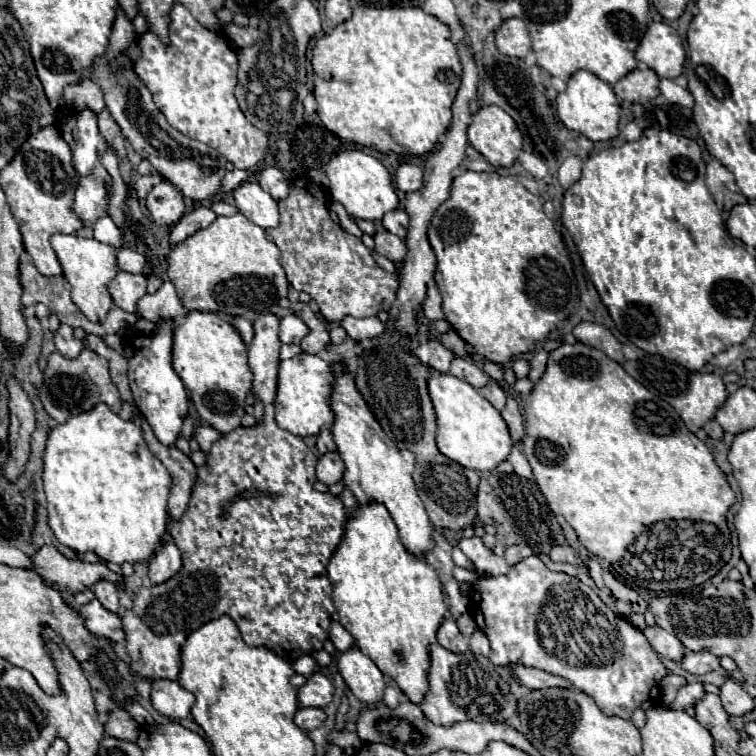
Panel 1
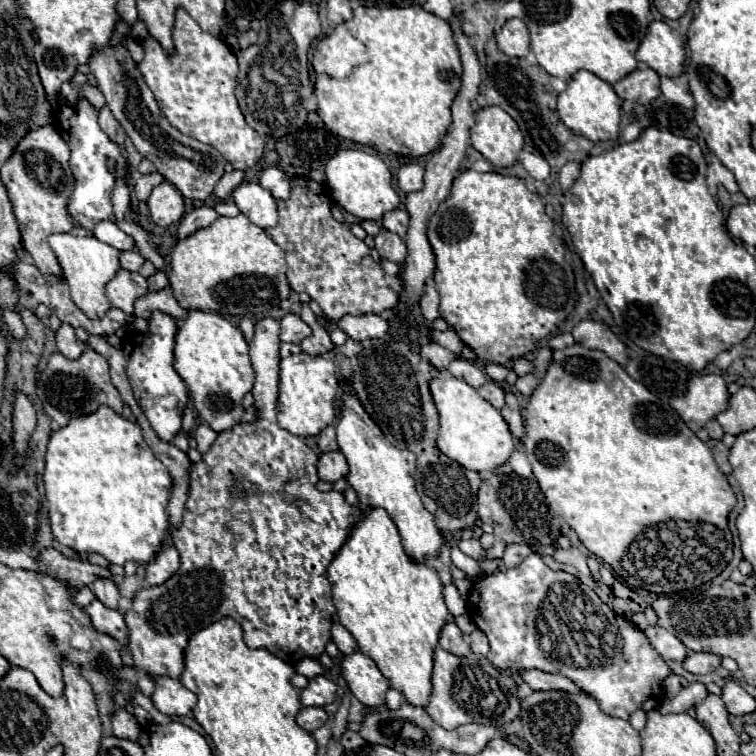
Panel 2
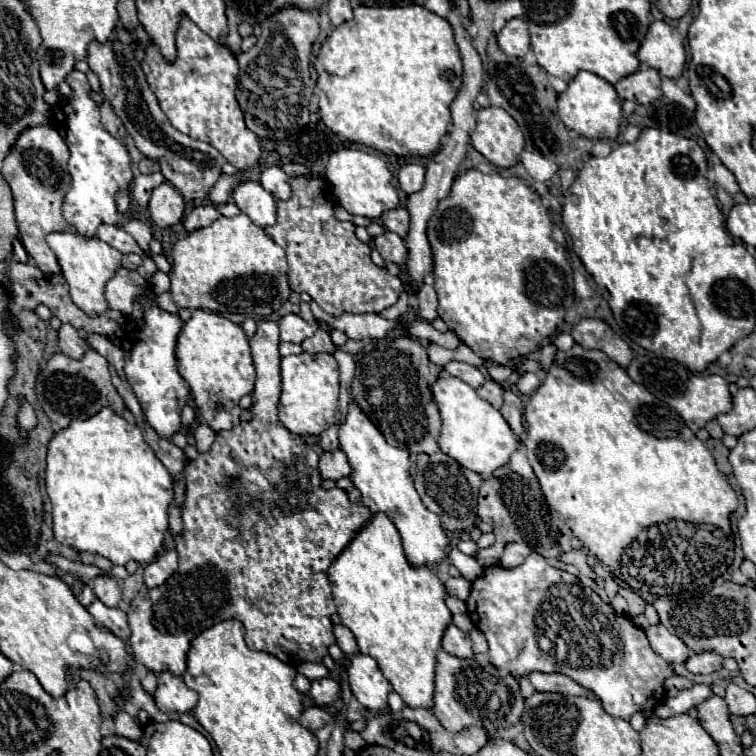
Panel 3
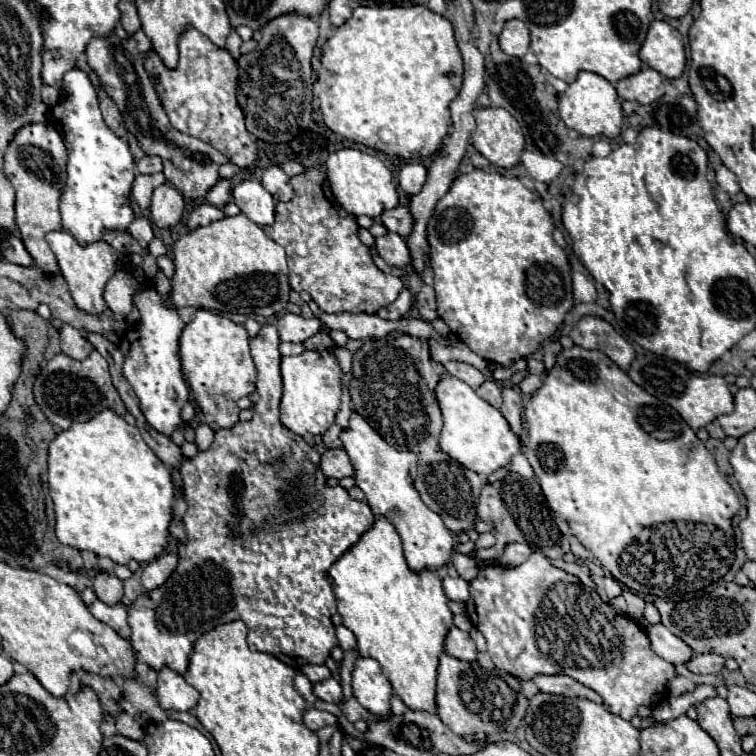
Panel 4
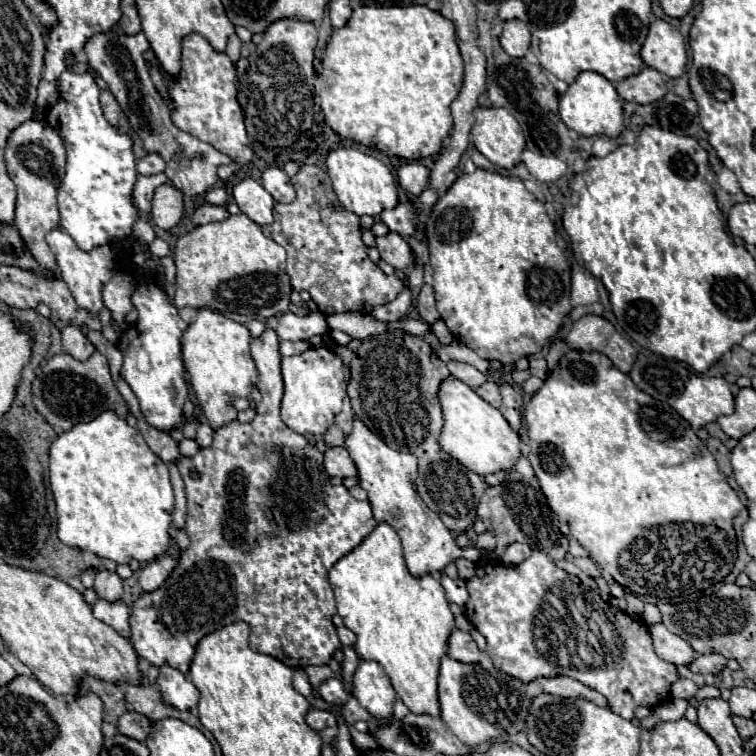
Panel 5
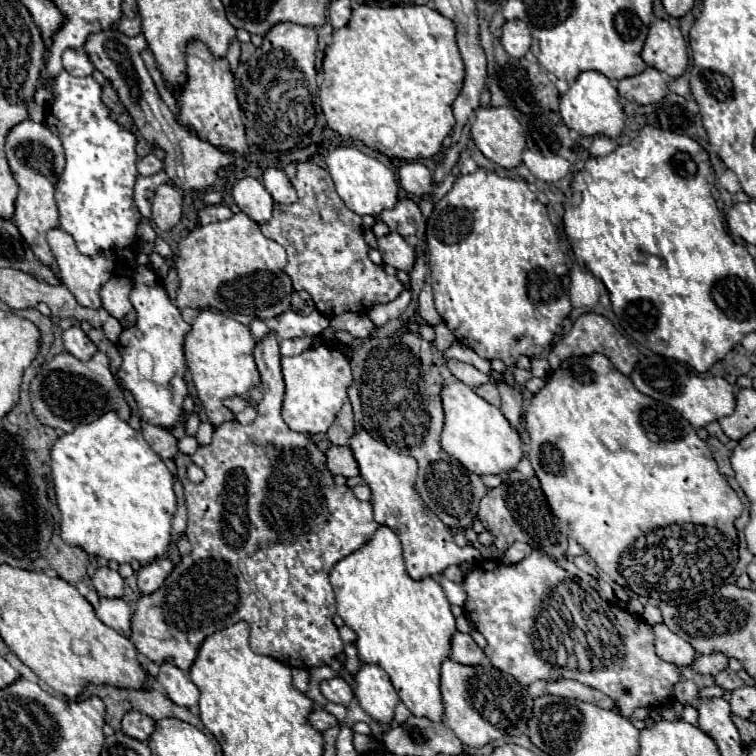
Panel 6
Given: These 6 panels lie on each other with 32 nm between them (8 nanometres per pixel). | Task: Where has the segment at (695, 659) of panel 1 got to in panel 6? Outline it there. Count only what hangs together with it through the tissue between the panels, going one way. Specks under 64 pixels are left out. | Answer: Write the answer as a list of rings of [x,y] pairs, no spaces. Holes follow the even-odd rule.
[[[708,654],[708,656],[698,656],[692,664],[692,670],[700,672],[700,674],[710,674],[716,676],[718,672],[722,672],[724,668],[728,668],[728,656],[726,654]]]

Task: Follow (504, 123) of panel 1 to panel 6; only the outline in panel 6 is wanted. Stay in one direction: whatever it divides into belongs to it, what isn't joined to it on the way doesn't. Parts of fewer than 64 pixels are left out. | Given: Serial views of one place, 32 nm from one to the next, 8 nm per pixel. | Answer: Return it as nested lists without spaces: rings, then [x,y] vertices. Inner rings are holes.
[[[478,108],[472,140],[488,160],[502,168],[522,164],[526,134],[510,108]]]

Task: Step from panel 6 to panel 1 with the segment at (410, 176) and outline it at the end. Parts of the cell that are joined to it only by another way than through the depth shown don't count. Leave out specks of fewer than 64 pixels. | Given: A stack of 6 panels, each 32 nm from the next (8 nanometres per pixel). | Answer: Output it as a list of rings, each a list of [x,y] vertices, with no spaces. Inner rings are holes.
[[[402,164],[396,172],[396,186],[402,192],[416,192],[422,188],[422,168],[416,164]]]

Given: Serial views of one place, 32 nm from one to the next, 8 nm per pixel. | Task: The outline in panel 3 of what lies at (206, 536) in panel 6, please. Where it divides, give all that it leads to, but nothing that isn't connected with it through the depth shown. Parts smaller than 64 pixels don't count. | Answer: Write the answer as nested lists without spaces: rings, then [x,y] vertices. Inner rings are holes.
[[[272,320],[260,322],[256,336],[250,338],[252,360],[258,374],[254,386],[256,402],[252,406],[252,420],[240,422],[232,430],[220,430],[208,452],[198,454],[196,460],[186,462],[186,500],[182,512],[184,534],[176,536],[176,552],[180,558],[178,572],[168,578],[168,584],[140,592],[130,604],[128,624],[132,630],[132,656],[138,664],[144,664],[156,674],[170,670],[172,674],[182,676],[186,670],[190,642],[200,632],[222,620],[240,620],[246,626],[248,648],[268,652],[294,668],[302,662],[322,662],[322,658],[328,654],[328,646],[336,642],[330,620],[330,616],[336,612],[336,604],[332,600],[332,586],[328,582],[328,566],[366,526],[366,522],[372,518],[372,512],[358,502],[350,502],[348,494],[340,488],[320,488],[322,476],[318,470],[318,454],[300,436],[280,426],[278,400],[282,390],[278,344],[278,324]],[[296,456],[300,456],[298,468],[292,466]],[[290,478],[294,480],[294,486],[290,486],[286,494],[274,492],[280,482],[292,484]],[[296,482],[298,486],[310,486],[310,500],[298,500],[298,512],[290,512],[290,500],[298,494]],[[238,500],[254,500],[254,508],[244,510]]]

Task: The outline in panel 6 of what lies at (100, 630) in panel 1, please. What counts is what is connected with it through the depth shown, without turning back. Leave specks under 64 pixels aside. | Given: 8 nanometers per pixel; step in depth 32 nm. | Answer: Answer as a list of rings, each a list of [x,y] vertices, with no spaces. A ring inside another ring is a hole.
[[[100,598],[100,606],[96,608],[96,616],[116,630],[122,636],[130,636],[130,618],[132,608],[122,598]]]

